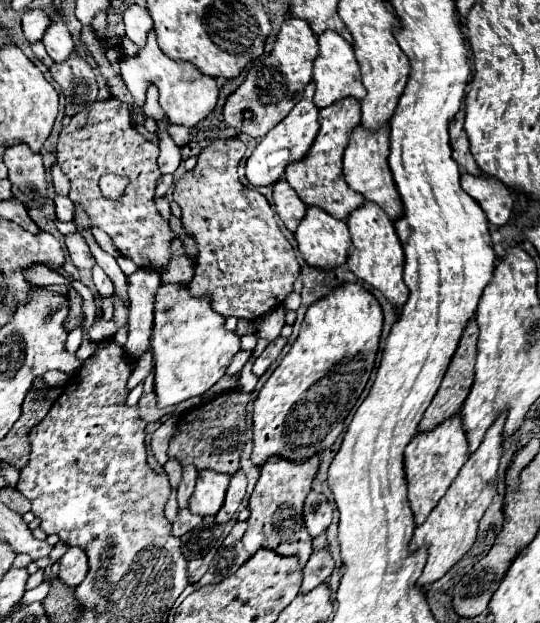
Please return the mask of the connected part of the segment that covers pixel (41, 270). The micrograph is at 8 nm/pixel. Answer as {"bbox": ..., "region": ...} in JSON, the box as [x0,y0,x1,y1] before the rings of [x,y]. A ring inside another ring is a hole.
{"bbox":[23,264,67,286],"region":[[[31,264],[23,268],[23,274],[27,280],[37,280],[37,286],[51,286],[51,284],[67,284],[67,278],[59,272],[53,272],[45,264]]]}

